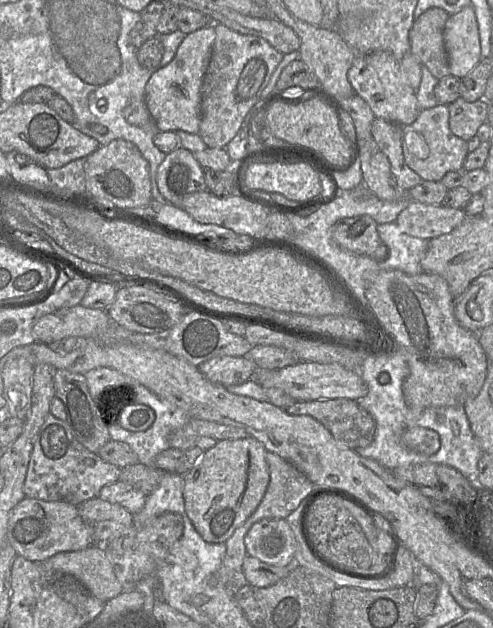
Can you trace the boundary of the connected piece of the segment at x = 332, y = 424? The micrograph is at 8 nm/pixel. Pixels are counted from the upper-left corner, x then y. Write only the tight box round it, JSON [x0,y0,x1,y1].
[283,398,376,450]

